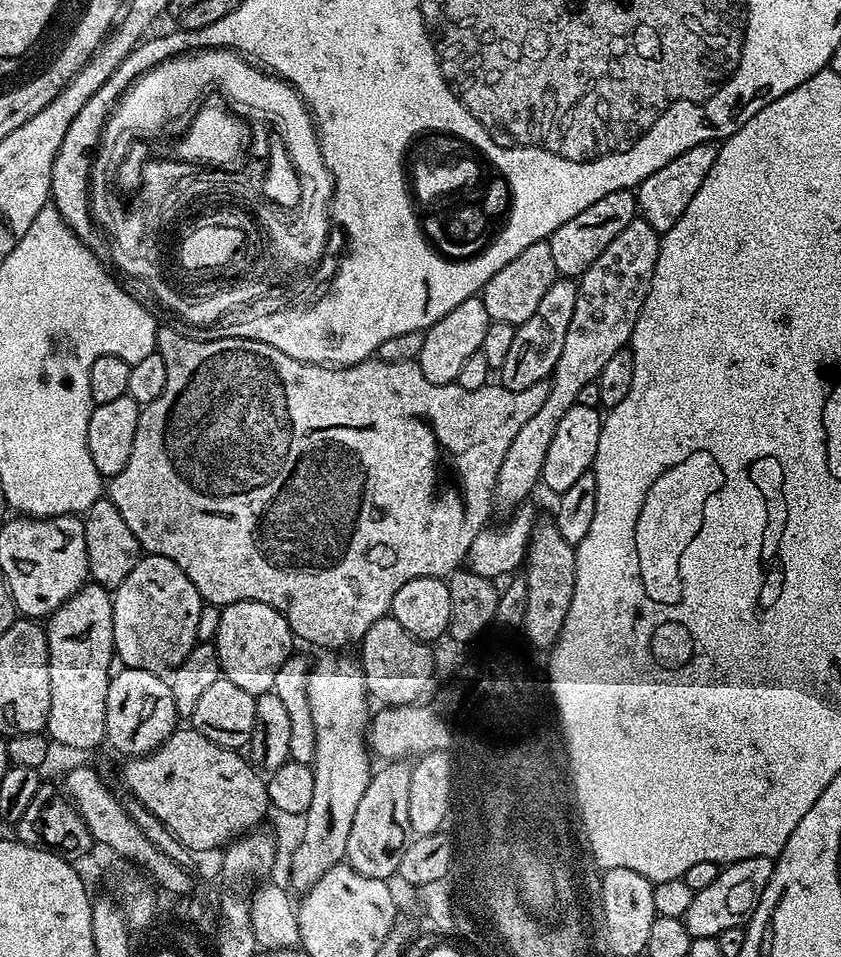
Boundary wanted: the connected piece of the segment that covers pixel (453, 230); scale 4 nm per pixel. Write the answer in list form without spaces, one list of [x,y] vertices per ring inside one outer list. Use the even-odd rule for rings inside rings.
[[[440,125],[417,129],[406,146],[401,152],[401,184],[406,215],[414,222],[420,240],[436,240],[432,256],[436,256],[436,260],[444,260],[444,264],[472,264],[472,260],[480,260],[484,252],[476,252],[482,250],[478,242],[490,240],[490,234],[506,230],[506,212],[514,212],[512,180],[500,180],[500,166],[492,160],[492,155],[481,152],[466,138],[458,138],[452,129]]]

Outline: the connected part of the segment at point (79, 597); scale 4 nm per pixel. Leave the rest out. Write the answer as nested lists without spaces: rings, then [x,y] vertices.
[[[85,583],[83,588],[68,599],[46,620],[48,634],[48,669],[50,670],[50,714],[47,735],[64,748],[77,748],[84,752],[105,743],[106,737],[106,690],[110,674],[110,660],[114,655],[113,593],[104,585]]]

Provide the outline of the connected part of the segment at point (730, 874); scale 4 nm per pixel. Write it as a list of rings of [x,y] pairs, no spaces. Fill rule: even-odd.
[[[759,856],[721,867],[718,878],[714,878],[714,882],[706,886],[706,890],[698,890],[694,894],[690,910],[686,910],[682,917],[693,938],[718,937],[722,930],[741,927],[758,906],[762,890],[766,890],[766,882],[770,882],[773,863],[773,857]]]

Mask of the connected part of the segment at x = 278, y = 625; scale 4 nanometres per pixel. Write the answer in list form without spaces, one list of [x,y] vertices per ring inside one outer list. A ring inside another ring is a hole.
[[[253,600],[223,605],[214,643],[223,679],[242,686],[242,690],[255,697],[273,691],[274,678],[278,678],[282,662],[294,652],[294,637],[286,618],[278,610]]]

